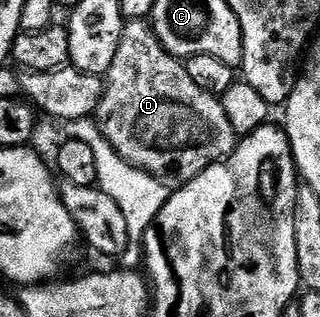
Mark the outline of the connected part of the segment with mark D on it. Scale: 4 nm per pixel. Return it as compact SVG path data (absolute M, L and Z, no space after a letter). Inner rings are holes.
M126 21L123 36L119 40L119 52L115 52L115 60L111 60L111 68L103 81L105 91L101 103L97 105L95 121L111 148L115 148L123 160L149 174L170 174L178 178L178 183L184 184L199 176L199 172L229 157L237 146L239 136L235 128L231 128L227 112L223 112L220 97L203 92L203 88L199 88L199 84L187 76L184 61L174 54L168 54L148 21Z

